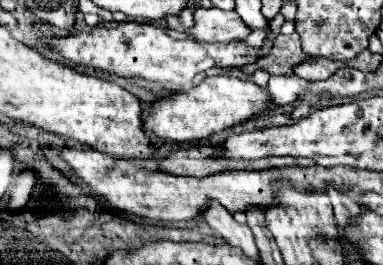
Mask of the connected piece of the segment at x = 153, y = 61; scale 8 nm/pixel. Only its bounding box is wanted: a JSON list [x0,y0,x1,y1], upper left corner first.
[50,23,260,89]

